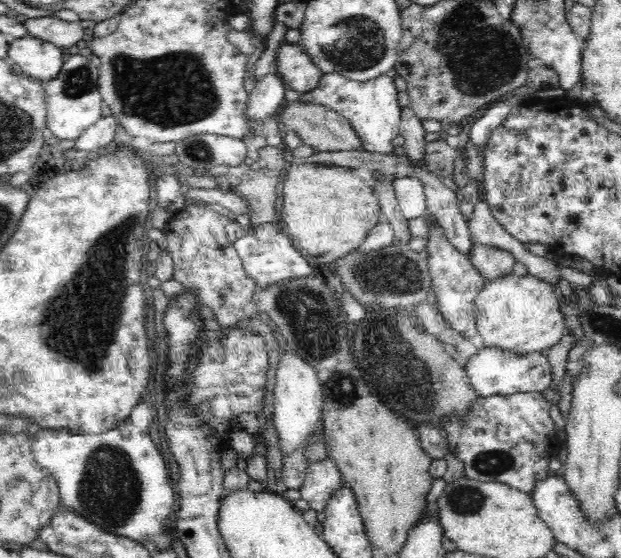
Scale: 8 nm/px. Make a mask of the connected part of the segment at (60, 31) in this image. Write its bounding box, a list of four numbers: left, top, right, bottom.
[24,16,85,48]

